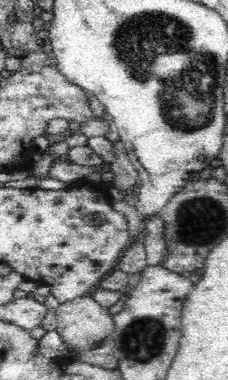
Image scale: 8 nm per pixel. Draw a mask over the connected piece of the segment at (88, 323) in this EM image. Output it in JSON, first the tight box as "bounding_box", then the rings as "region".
{"bounding_box":[56,296,114,353],"region":[[[89,296],[61,303],[56,310],[56,320],[56,331],[68,350],[75,353],[95,348],[114,329],[114,318],[109,311]]]}

